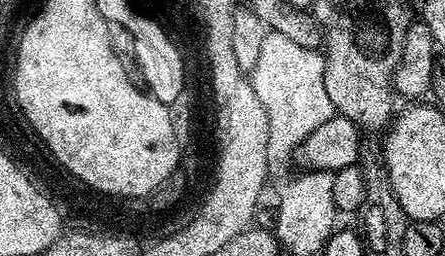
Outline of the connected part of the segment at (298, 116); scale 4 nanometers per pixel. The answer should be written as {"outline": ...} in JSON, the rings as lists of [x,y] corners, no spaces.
{"outline":[[[270,32],[264,38],[264,47],[260,50],[260,58],[256,62],[254,71],[249,73],[249,80],[260,102],[264,102],[264,110],[268,114],[268,146],[275,157],[286,156],[290,151],[301,149],[302,143],[316,130],[318,126],[324,126],[336,115],[332,98],[328,98],[328,90],[324,86],[324,74],[326,73],[325,55],[317,48],[300,46],[292,42],[292,38],[284,38],[284,34]]]}

